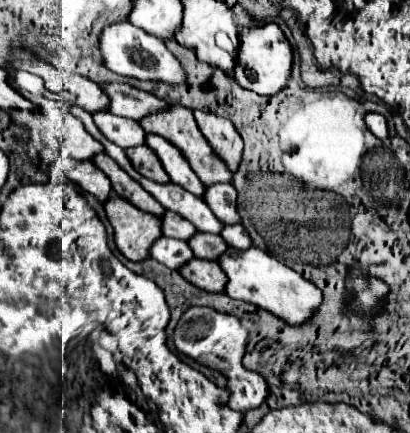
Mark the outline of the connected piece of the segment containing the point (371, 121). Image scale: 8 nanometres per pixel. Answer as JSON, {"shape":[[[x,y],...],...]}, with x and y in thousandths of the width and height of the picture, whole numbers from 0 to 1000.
{"shape":[[[902,256],[902,261],[893,261],[888,279],[893,279],[898,298],[902,298],[917,316],[937,321],[937,316],[946,312],[946,289],[941,289],[941,275],[937,275],[927,261],[907,261],[907,256]]]}

